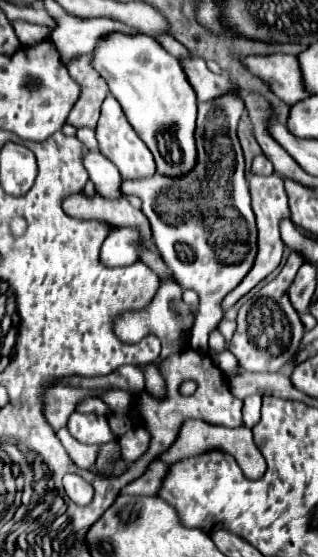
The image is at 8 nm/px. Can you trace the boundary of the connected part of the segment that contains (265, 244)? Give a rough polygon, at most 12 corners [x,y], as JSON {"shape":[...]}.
{"shape":[[278,174],[250,176],[258,256],[250,274],[224,298],[234,306],[278,264],[278,224],[290,218]]}

